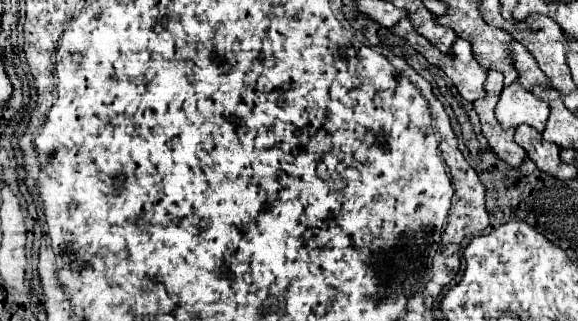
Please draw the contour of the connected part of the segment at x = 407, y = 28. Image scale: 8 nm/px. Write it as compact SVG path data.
M408 17L400 19L390 31L394 31L394 33L400 35L400 37L404 37L404 39L406 39L420 55L424 55L432 65L438 65L438 67L452 79L452 83L456 85L456 89L460 91L460 95L462 95L466 101L476 101L476 99L482 99L482 97L486 95L486 91L484 91L484 81L486 81L486 75L488 75L488 69L484 69L484 67L476 61L476 57L474 57L474 53L472 53L472 47L470 47L470 43L466 43L466 39L456 39L454 45L452 45L452 49L450 49L450 53L442 53L442 51L438 51L438 47L434 47L426 37L418 35L418 31L414 29L414 25L412 25L412 21L410 21Z

